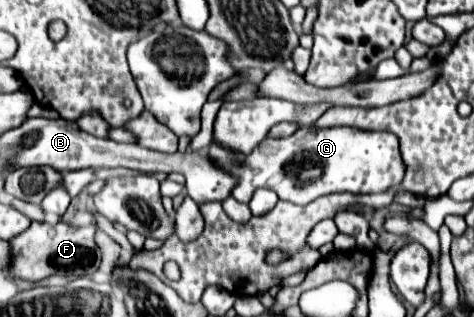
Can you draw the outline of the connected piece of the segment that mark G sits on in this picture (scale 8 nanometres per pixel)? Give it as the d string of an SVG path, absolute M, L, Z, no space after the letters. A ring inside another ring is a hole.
M301 126L287 138L265 138L247 156L211 144L209 156L221 168L239 178L239 186L233 190L233 198L243 204L247 204L259 188L271 188L277 192L279 200L287 200L299 206L305 206L327 194L381 194L399 186L405 176L399 138L393 132L371 132L351 126Z

